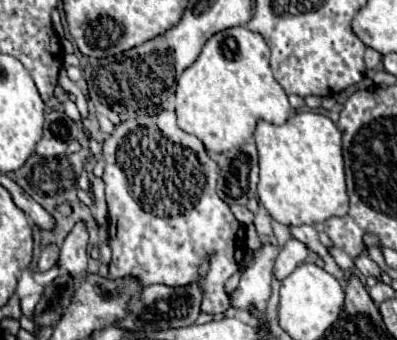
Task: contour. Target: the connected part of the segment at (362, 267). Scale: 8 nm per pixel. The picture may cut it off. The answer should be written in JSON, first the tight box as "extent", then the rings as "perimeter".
{"extent":[355,251,381,279],"perimeter":[[[363,251],[359,257],[355,257],[355,267],[359,269],[359,273],[361,275],[373,275],[373,277],[377,277],[379,279],[379,273],[381,273],[381,269],[379,269],[379,265]]]}

